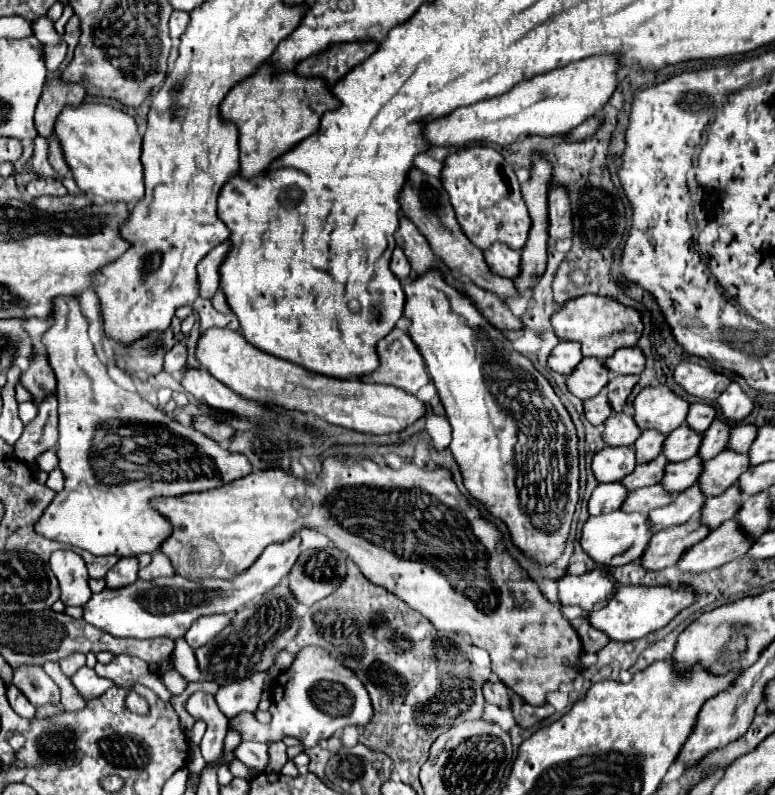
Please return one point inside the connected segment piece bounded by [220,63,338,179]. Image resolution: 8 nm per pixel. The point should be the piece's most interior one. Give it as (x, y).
(273, 112)

